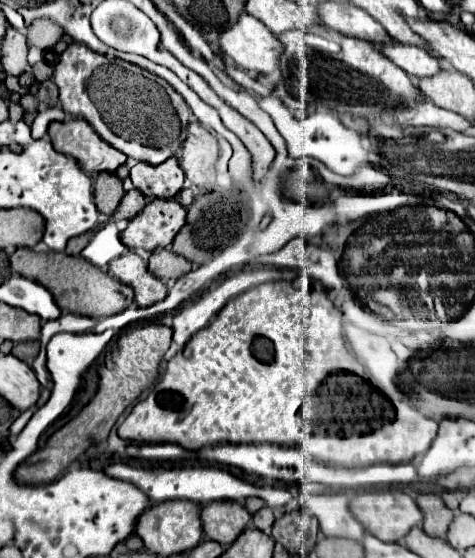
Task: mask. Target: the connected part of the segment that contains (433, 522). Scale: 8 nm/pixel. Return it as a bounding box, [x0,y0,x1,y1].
[417,495,453,539]

